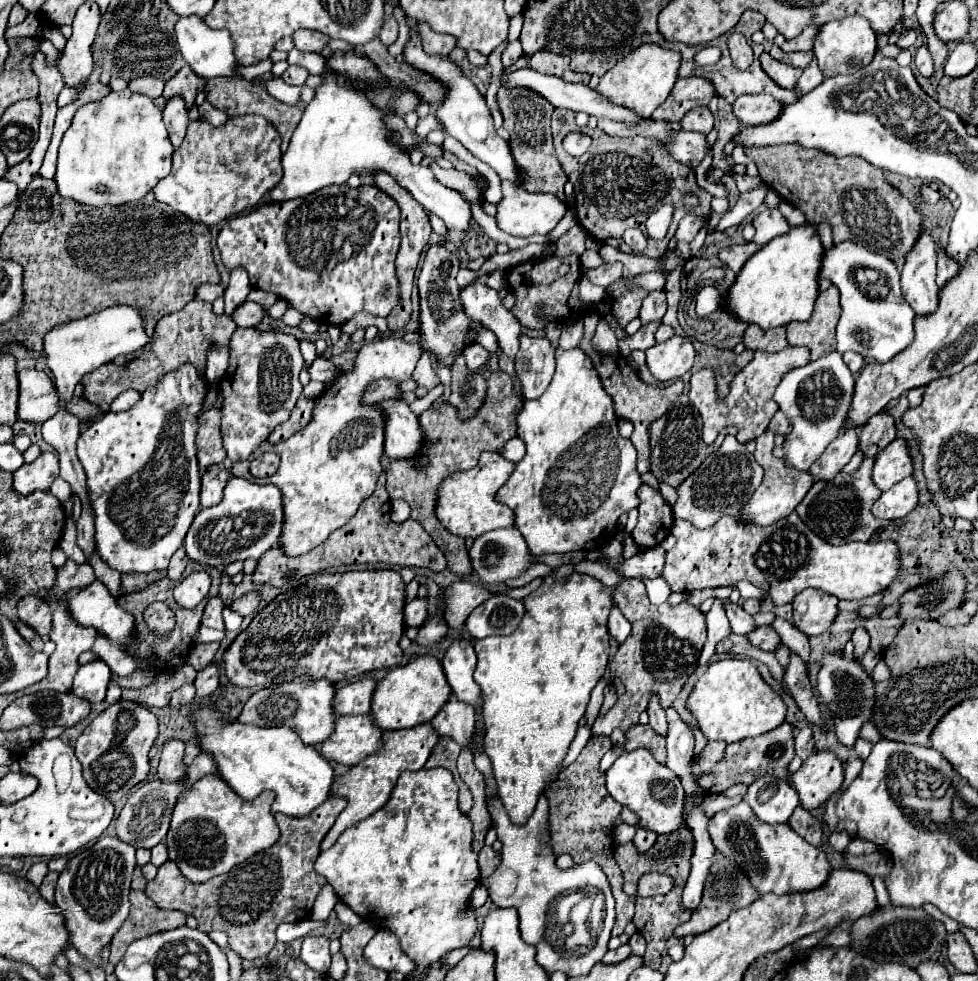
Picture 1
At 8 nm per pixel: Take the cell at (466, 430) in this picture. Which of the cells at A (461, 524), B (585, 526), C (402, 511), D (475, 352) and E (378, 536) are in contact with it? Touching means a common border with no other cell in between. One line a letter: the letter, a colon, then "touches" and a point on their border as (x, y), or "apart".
A: touches (449, 477)
B: touches (516, 419)
C: touches (407, 502)
D: touches (487, 366)
E: touches (432, 539)

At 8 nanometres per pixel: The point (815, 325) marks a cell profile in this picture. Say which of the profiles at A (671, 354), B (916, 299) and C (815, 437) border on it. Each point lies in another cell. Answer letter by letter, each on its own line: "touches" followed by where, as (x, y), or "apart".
A: apart
B: apart
C: touches (822, 356)

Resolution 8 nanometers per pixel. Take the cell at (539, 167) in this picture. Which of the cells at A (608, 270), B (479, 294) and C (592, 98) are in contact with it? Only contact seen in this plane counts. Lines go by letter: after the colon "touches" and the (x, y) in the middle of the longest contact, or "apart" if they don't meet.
A: apart
B: apart
C: touches (531, 90)

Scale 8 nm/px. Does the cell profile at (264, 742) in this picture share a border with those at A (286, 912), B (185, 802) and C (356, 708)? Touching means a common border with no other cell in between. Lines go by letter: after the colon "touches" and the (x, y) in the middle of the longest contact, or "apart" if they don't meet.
A: touches (302, 817)
B: touches (249, 800)
C: apart

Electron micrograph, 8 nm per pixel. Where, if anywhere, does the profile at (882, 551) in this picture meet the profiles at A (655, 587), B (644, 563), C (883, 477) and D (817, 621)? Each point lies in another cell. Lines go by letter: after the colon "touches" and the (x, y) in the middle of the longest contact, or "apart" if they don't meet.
A: touches (667, 583)
B: touches (663, 565)
C: apart
D: touches (819, 590)

